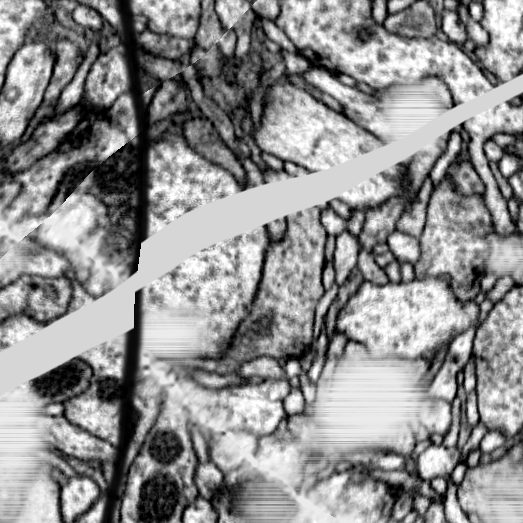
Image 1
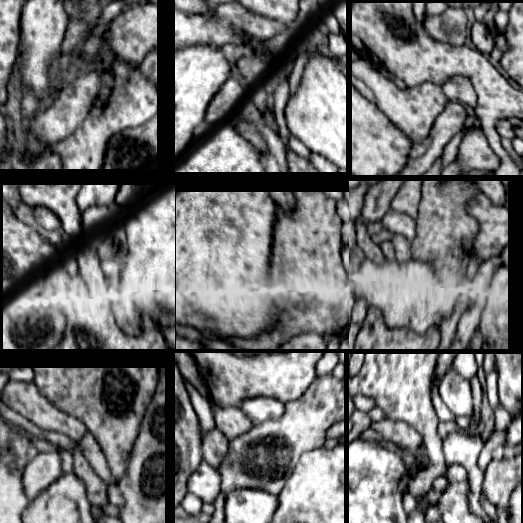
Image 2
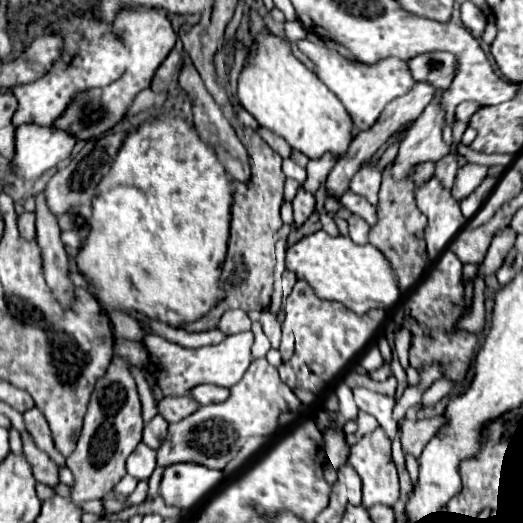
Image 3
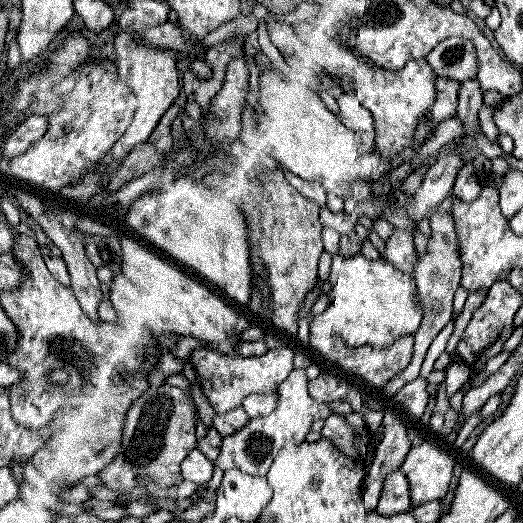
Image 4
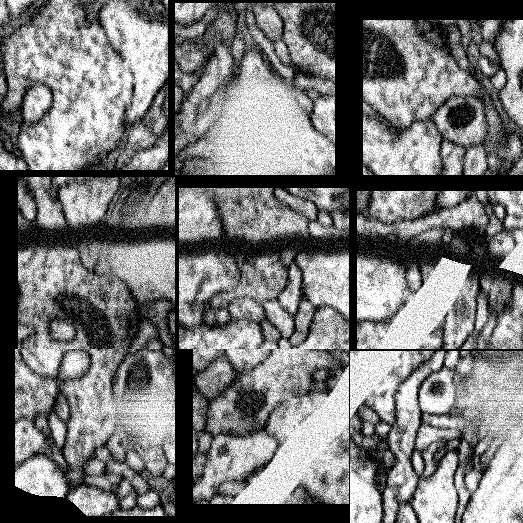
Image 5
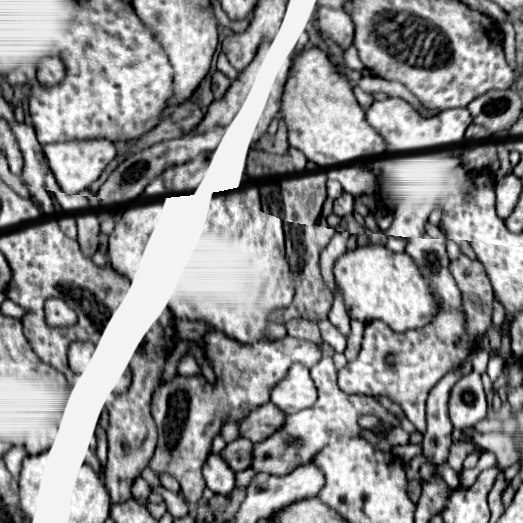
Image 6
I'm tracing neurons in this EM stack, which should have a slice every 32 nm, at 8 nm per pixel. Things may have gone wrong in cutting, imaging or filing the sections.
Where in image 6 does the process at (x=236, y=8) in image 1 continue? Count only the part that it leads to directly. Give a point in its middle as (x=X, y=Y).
(x=335, y=23)

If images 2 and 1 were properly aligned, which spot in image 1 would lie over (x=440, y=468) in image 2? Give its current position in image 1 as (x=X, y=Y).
(x=420, y=485)

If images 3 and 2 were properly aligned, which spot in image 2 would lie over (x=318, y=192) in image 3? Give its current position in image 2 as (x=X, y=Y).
(x=357, y=218)

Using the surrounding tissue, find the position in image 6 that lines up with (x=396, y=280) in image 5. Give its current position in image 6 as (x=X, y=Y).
(x=432, y=292)

